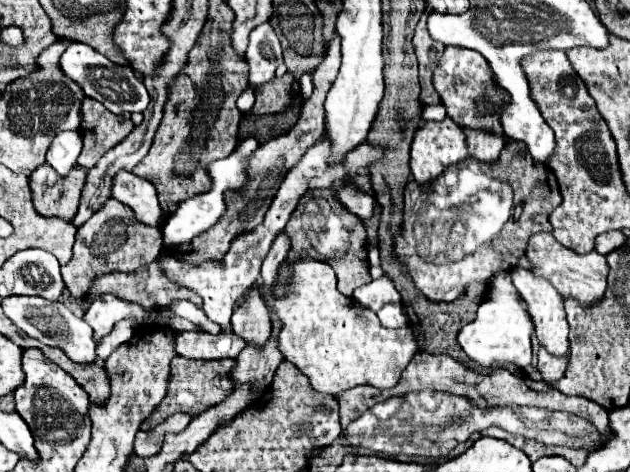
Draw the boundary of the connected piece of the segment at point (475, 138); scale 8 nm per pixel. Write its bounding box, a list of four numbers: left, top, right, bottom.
[464,127,504,163]

